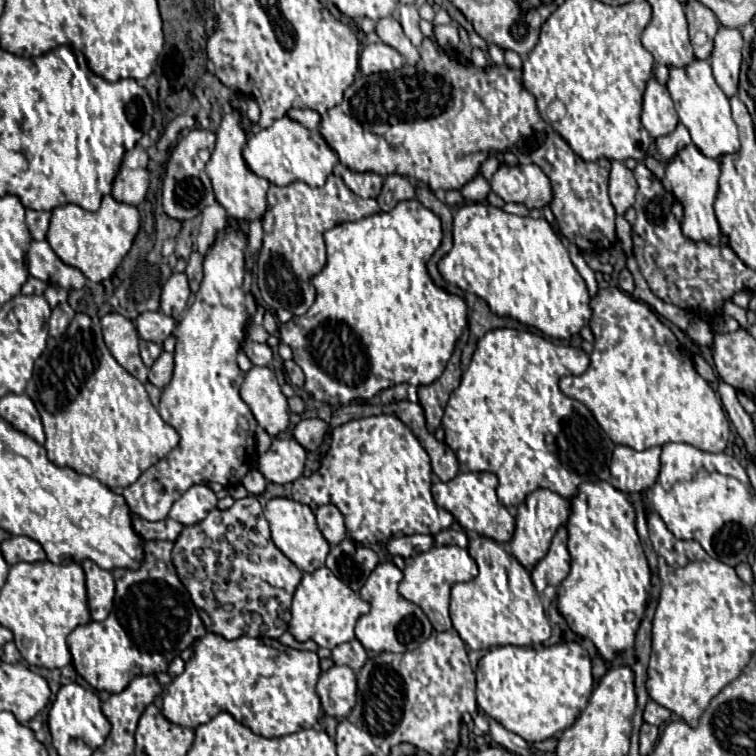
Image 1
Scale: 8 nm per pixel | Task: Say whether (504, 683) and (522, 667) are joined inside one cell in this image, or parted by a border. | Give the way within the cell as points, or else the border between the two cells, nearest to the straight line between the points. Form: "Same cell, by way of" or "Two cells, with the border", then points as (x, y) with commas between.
Same cell, by way of (507, 681), (515, 664)

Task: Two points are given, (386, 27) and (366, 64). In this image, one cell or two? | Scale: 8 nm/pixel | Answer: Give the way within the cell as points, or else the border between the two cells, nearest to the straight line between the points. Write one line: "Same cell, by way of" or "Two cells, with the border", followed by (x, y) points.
Two cells, with the border (381, 41), (385, 42), (385, 44), (388, 44), (389, 46), (392, 46), (393, 48), (395, 48), (395, 50), (398, 50), (405, 57), (406, 63)

